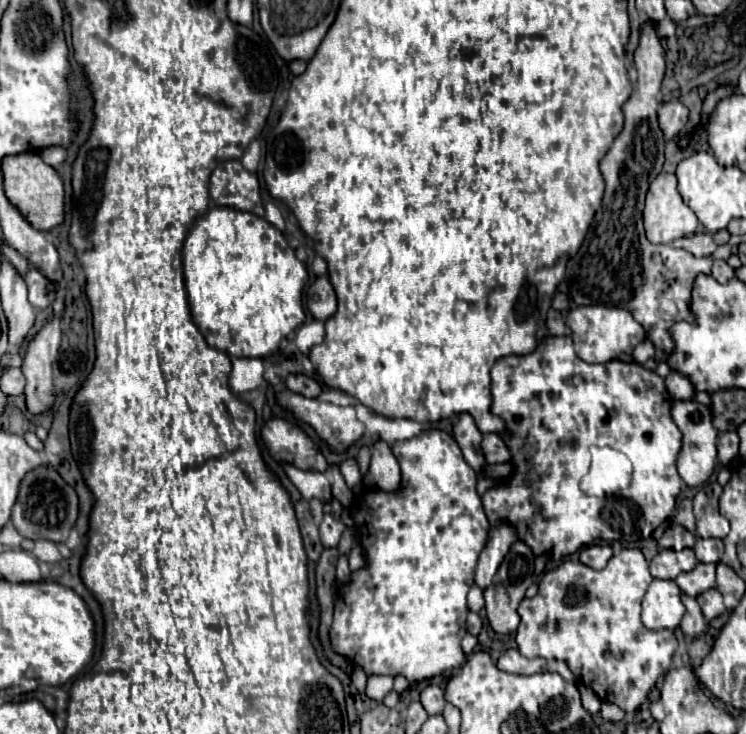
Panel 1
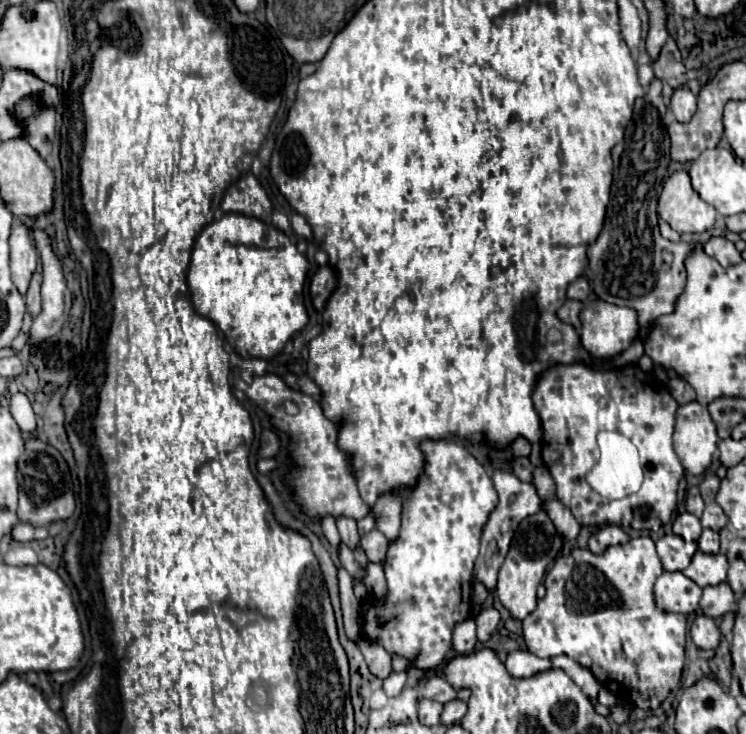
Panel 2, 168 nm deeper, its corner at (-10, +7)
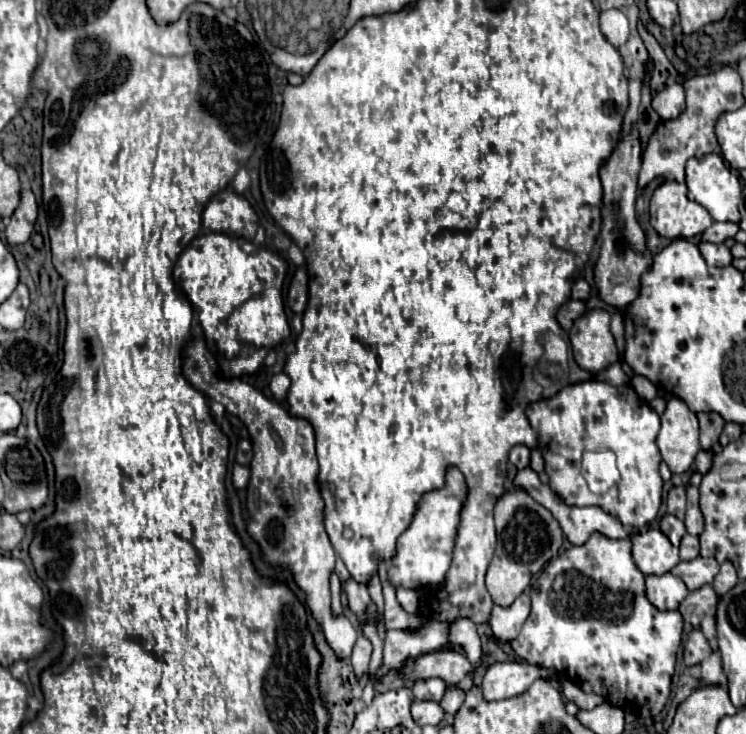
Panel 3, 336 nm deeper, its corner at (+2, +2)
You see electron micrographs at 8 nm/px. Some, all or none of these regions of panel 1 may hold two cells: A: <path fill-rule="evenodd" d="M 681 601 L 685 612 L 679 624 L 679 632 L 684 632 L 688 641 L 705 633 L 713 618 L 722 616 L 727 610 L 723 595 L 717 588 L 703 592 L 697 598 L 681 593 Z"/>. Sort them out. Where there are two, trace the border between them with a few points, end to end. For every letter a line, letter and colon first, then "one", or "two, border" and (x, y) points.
A: two, border (696, 598), (698, 607), (708, 623)

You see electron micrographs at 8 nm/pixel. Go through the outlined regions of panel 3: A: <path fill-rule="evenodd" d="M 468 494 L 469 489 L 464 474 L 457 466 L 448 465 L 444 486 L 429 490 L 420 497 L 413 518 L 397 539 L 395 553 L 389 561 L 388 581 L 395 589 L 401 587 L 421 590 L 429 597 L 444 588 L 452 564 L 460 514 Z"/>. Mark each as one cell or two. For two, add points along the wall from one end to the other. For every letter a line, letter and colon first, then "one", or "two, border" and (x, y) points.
A: one

